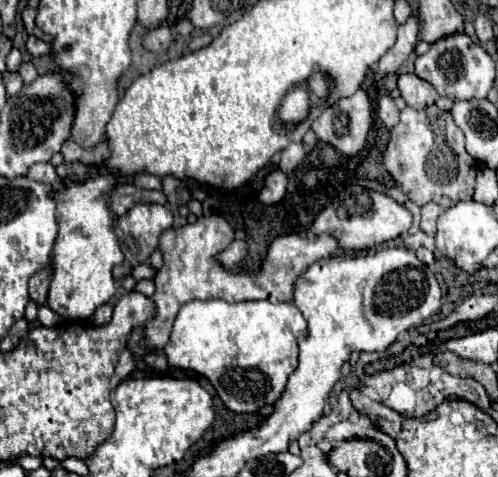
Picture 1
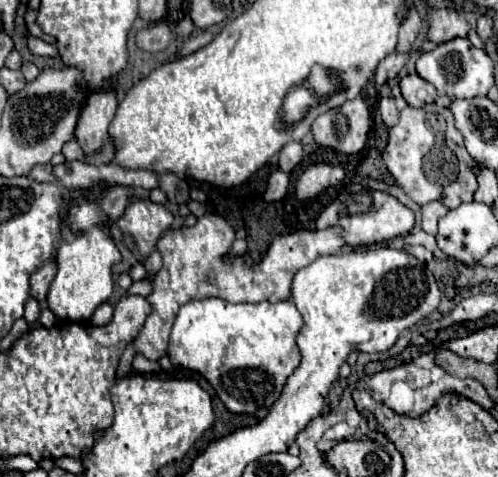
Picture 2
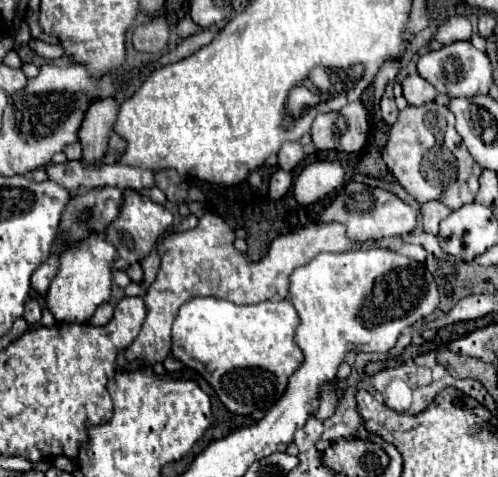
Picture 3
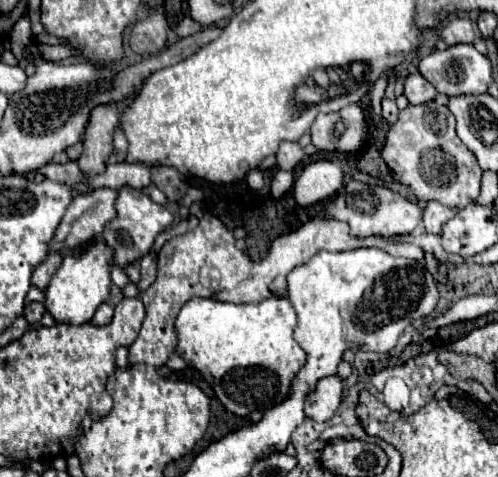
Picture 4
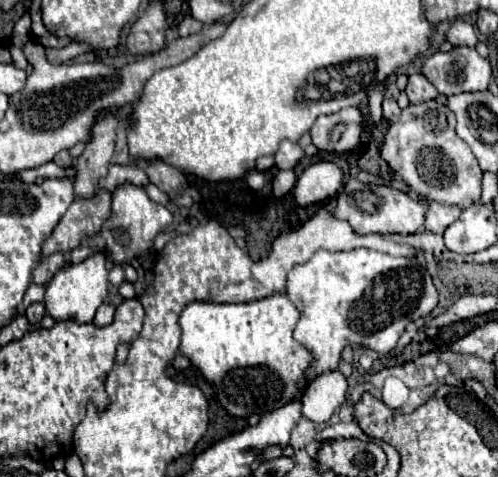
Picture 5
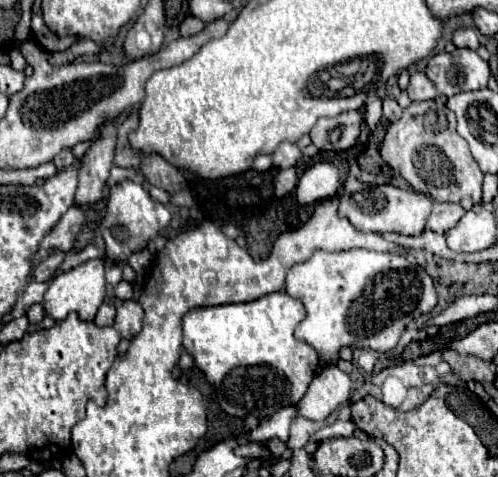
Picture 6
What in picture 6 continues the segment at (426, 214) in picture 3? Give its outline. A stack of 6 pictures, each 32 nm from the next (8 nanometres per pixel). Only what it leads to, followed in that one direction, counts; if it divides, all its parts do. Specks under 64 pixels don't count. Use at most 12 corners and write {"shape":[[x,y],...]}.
{"shape":[[434,204],[426,228],[444,234],[464,216],[460,204]]}

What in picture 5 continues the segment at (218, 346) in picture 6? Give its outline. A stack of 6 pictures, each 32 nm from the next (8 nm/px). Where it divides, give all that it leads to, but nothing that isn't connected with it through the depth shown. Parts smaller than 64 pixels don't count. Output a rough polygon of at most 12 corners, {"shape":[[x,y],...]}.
{"shape":[[286,294],[192,302],[180,352],[246,418],[298,396],[312,356]]}

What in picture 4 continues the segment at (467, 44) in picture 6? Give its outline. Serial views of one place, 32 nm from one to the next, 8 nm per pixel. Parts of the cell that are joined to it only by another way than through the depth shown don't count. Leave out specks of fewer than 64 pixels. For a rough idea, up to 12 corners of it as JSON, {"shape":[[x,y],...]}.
{"shape":[[452,18],[440,38],[446,44],[472,44],[468,18]]}

